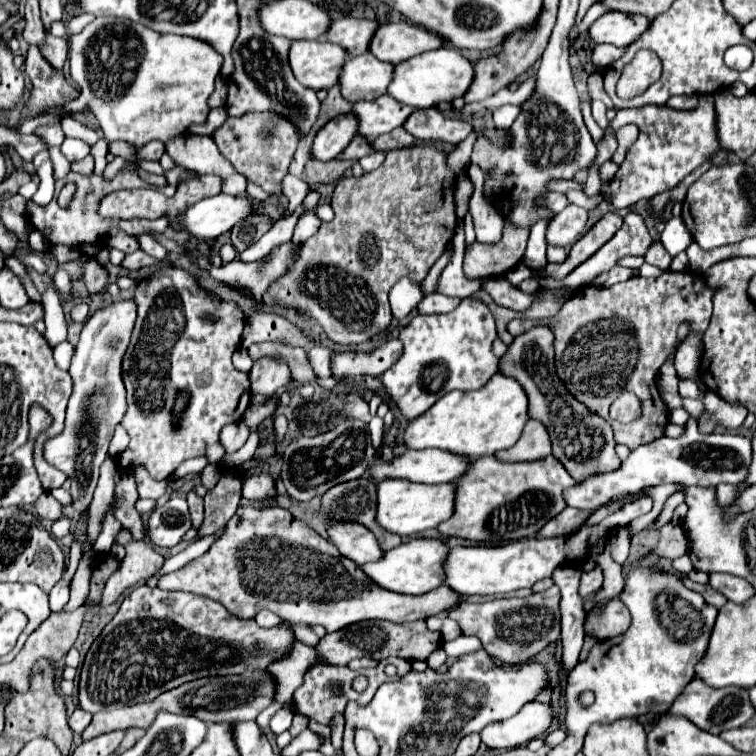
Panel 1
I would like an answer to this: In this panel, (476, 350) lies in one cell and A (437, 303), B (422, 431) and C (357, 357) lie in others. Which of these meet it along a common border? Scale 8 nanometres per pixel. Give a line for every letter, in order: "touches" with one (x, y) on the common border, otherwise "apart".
A: touches (440, 313)
B: touches (450, 392)
C: touches (398, 358)

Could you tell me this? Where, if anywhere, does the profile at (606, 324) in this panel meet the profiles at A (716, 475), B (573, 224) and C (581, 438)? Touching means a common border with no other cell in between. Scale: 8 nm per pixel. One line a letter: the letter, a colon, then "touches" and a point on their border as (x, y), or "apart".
A: touches (647, 443)
B: apart
C: touches (571, 393)

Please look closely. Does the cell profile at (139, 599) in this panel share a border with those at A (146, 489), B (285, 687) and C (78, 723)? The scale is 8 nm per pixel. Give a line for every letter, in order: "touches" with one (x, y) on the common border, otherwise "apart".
A: apart
B: touches (283, 655)
C: touches (86, 710)

